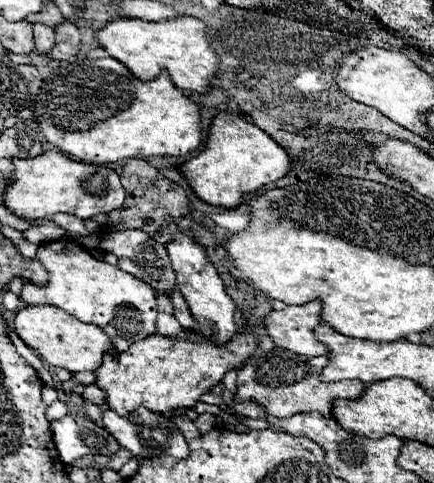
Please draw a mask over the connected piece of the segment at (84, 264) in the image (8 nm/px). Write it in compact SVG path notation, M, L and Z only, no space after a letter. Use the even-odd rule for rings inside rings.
M59 239L41 243L37 251L37 261L47 269L49 283L47 285L31 285L23 287L21 299L29 305L57 305L69 315L77 317L83 323L99 325L109 337L113 347L121 353L133 341L139 341L157 327L157 303L153 289L139 281L137 277L113 267L105 261L97 261L83 245L73 239Z

